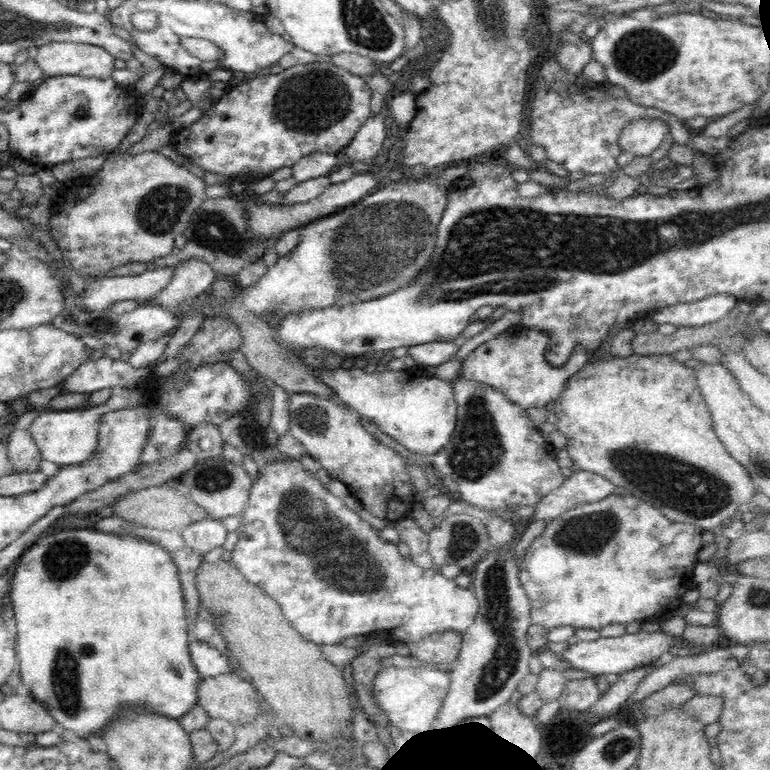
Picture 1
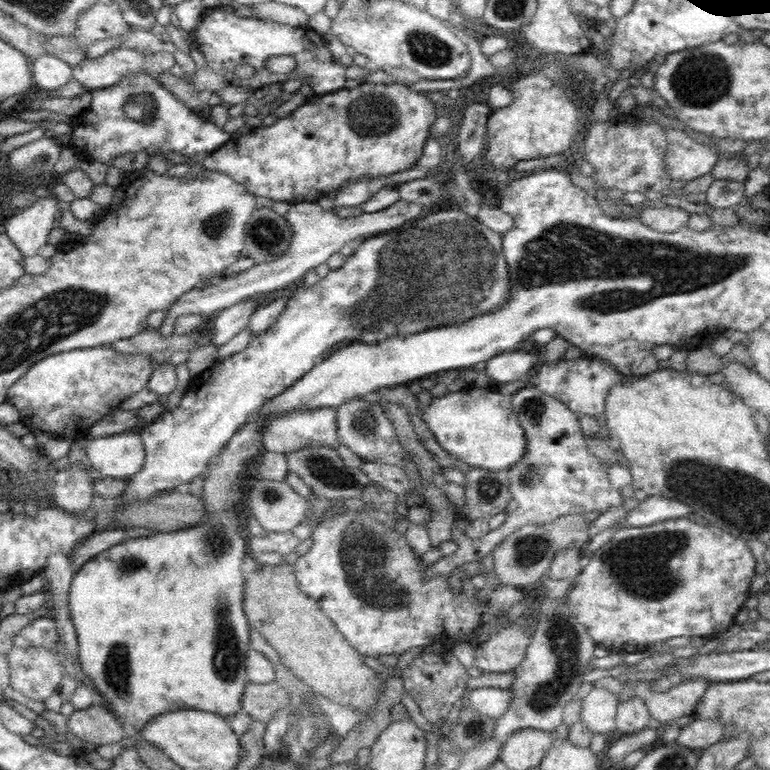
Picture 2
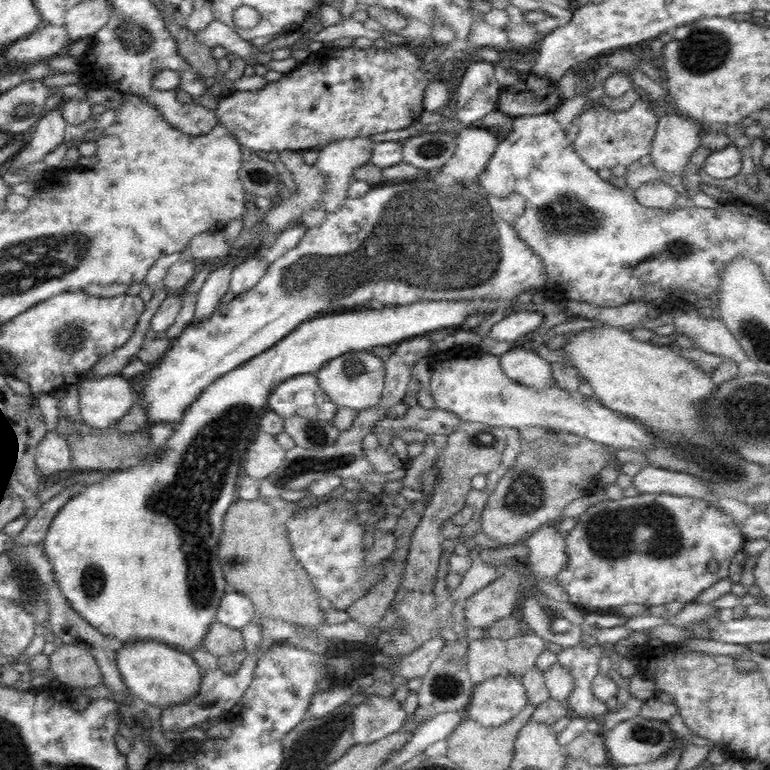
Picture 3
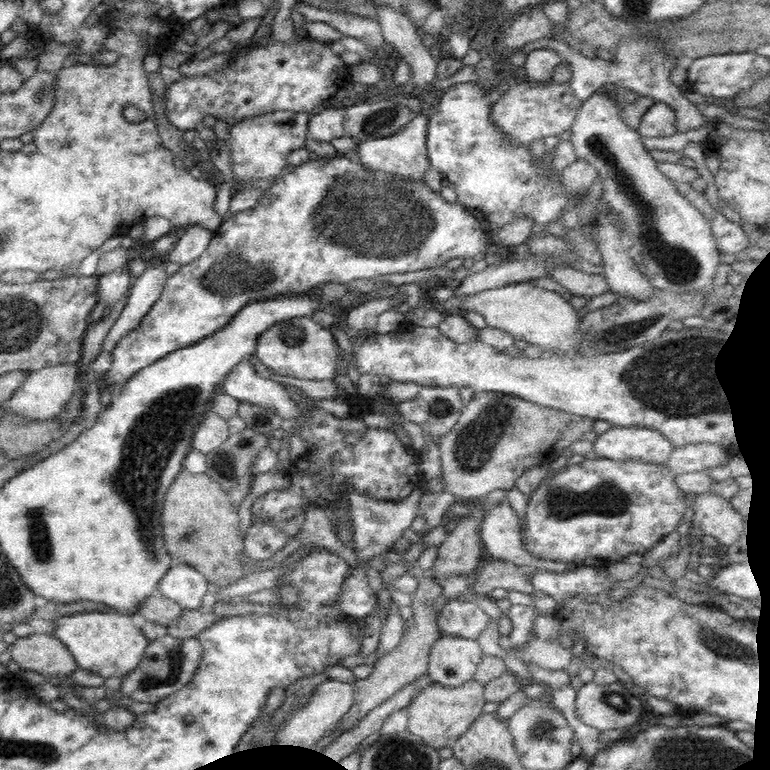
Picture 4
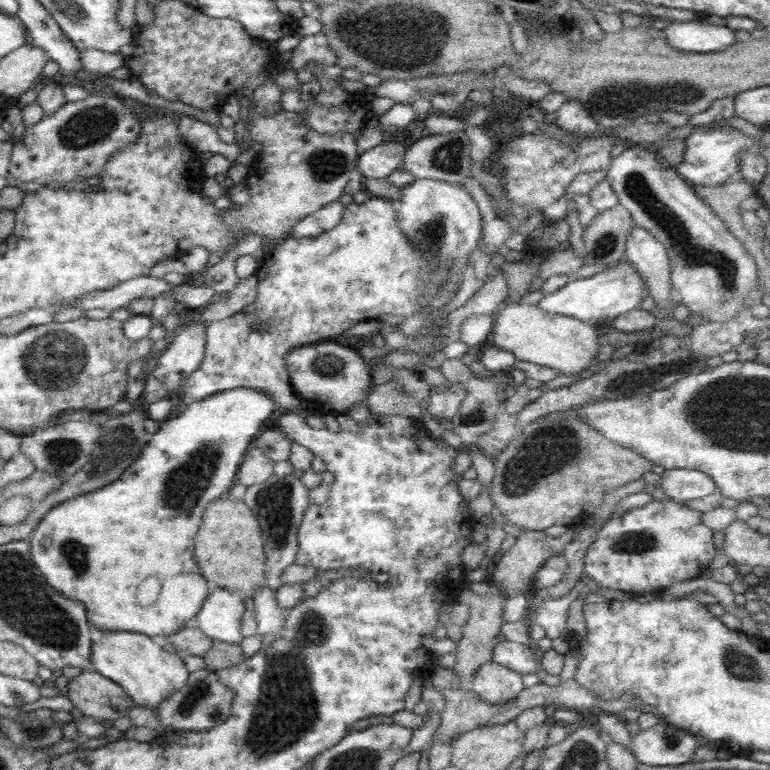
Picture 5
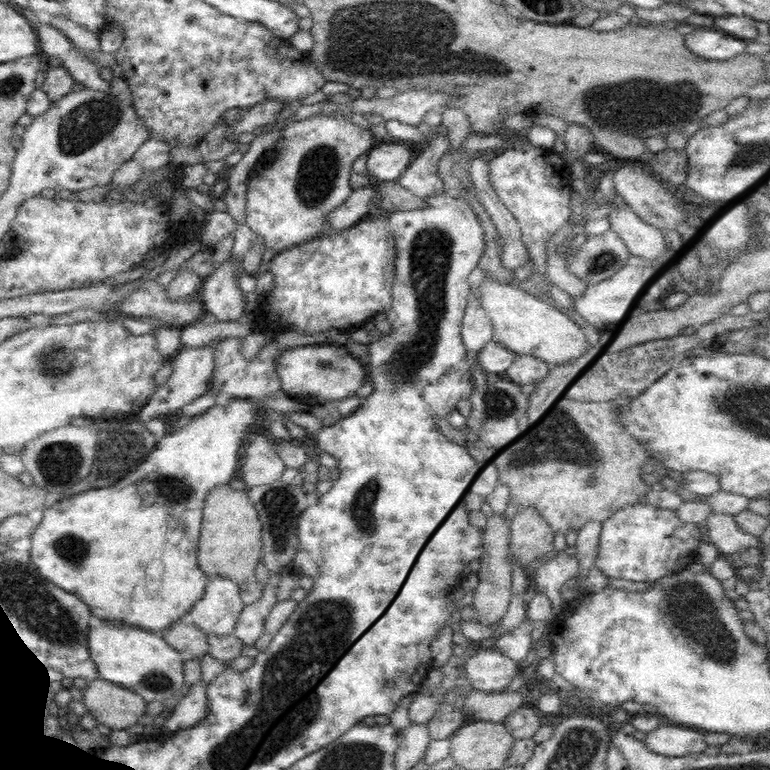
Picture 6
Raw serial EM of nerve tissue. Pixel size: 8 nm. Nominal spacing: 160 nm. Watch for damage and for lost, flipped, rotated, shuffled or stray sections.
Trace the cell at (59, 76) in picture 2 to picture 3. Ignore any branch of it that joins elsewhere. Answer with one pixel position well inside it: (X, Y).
(52, 8)

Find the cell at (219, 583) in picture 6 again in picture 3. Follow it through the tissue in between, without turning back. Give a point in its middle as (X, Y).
(233, 611)

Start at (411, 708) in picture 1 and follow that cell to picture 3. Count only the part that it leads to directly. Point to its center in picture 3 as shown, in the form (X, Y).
(487, 658)

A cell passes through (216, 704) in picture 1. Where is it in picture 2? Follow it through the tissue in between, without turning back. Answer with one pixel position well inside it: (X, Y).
(259, 702)

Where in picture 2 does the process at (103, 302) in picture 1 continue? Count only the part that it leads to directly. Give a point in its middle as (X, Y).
(317, 234)

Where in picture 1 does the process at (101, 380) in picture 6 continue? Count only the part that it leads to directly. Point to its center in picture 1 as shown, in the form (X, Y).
(8, 365)

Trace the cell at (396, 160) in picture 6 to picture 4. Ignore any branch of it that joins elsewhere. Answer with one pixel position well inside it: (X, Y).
(327, 126)

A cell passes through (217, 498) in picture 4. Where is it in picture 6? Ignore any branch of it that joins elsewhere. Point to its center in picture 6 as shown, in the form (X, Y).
(228, 545)

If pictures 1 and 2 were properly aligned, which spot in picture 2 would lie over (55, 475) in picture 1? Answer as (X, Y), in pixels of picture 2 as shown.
(113, 489)

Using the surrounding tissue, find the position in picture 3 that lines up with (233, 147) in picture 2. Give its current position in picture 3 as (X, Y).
(234, 95)

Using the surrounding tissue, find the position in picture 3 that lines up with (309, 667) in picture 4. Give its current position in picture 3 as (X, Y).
(354, 693)

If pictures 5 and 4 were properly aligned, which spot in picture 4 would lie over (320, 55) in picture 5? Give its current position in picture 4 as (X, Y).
(276, 18)

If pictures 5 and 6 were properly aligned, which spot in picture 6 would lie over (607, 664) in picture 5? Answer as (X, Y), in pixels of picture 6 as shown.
(602, 660)

